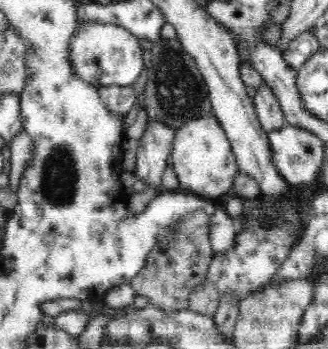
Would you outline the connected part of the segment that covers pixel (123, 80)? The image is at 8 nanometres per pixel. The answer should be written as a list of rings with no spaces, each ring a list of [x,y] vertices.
[[[80,22],[70,42],[70,63],[74,74],[96,88],[133,85],[144,68],[142,53],[138,36],[110,22]]]

